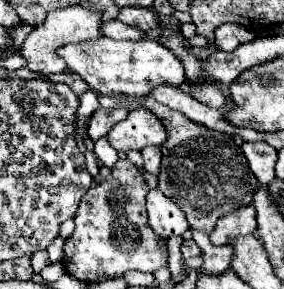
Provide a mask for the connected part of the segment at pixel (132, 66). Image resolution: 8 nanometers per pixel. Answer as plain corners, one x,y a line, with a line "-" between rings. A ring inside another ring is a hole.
102,37
90,43
72,43
70,47
62,47
58,53
62,53
68,67
78,73
90,85
90,89
108,97
150,95
158,85
180,89
180,85
186,81
182,61
158,41
116,41

